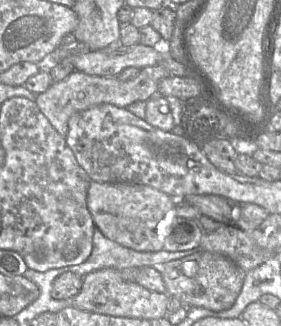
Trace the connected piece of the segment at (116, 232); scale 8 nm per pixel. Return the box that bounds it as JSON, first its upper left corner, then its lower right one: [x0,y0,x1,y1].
[87,181,174,252]

